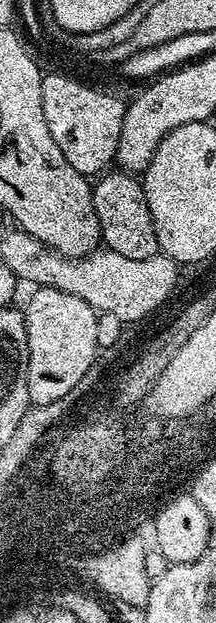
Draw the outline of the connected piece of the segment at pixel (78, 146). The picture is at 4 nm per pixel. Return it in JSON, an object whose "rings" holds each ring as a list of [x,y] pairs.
{"rings":[[[46,72],[41,79],[41,90],[43,115],[47,118],[51,139],[55,139],[59,151],[63,151],[63,159],[67,159],[67,163],[71,163],[75,171],[86,175],[108,170],[117,155],[126,102],[120,101],[113,93],[92,89],[91,86],[84,85],[73,77],[64,77],[61,73]]]}

